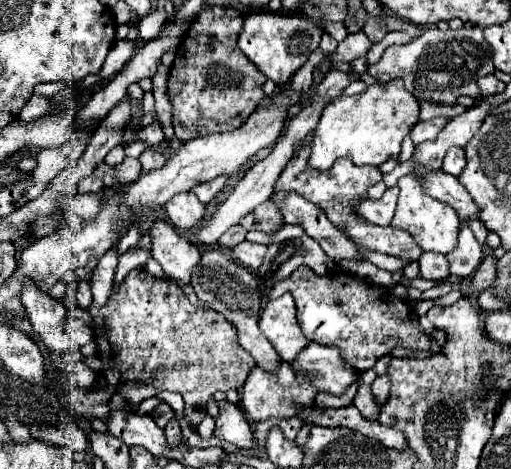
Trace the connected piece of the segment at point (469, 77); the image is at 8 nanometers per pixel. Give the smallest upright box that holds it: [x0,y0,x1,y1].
[367,26,495,104]

